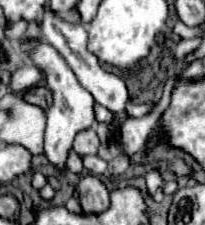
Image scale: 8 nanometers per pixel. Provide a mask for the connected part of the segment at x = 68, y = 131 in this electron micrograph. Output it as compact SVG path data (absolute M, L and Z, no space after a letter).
M30 40L30 42L22 42L22 50L28 54L28 58L46 72L46 86L54 92L54 102L52 106L46 110L46 116L48 116L48 122L46 122L46 138L44 138L44 154L46 158L50 160L50 164L60 172L64 174L68 168L66 168L66 160L68 160L68 154L72 150L72 142L76 138L78 132L82 130L88 130L92 124L94 124L94 112L92 112L92 106L94 106L94 98L90 96L90 92L86 92L74 72L70 72L68 64L62 60L62 56L46 42L40 42L40 40Z

